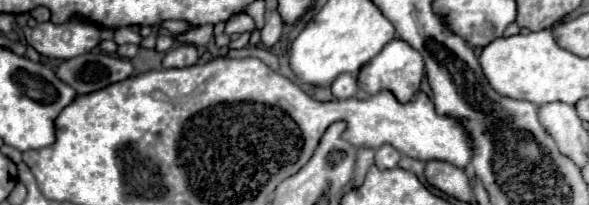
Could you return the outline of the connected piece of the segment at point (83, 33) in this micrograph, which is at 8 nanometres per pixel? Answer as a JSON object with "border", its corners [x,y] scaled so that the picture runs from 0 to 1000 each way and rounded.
{"border":[[[71,107],[61,117],[58,137],[44,146],[44,205],[65,244],[71,273],[81,283],[98,283],[98,293],[115,293],[136,263],[153,254],[160,224],[166,224],[170,205],[170,146],[160,117],[139,117],[139,107],[112,107],[112,117],[88,117],[88,107]]]}

